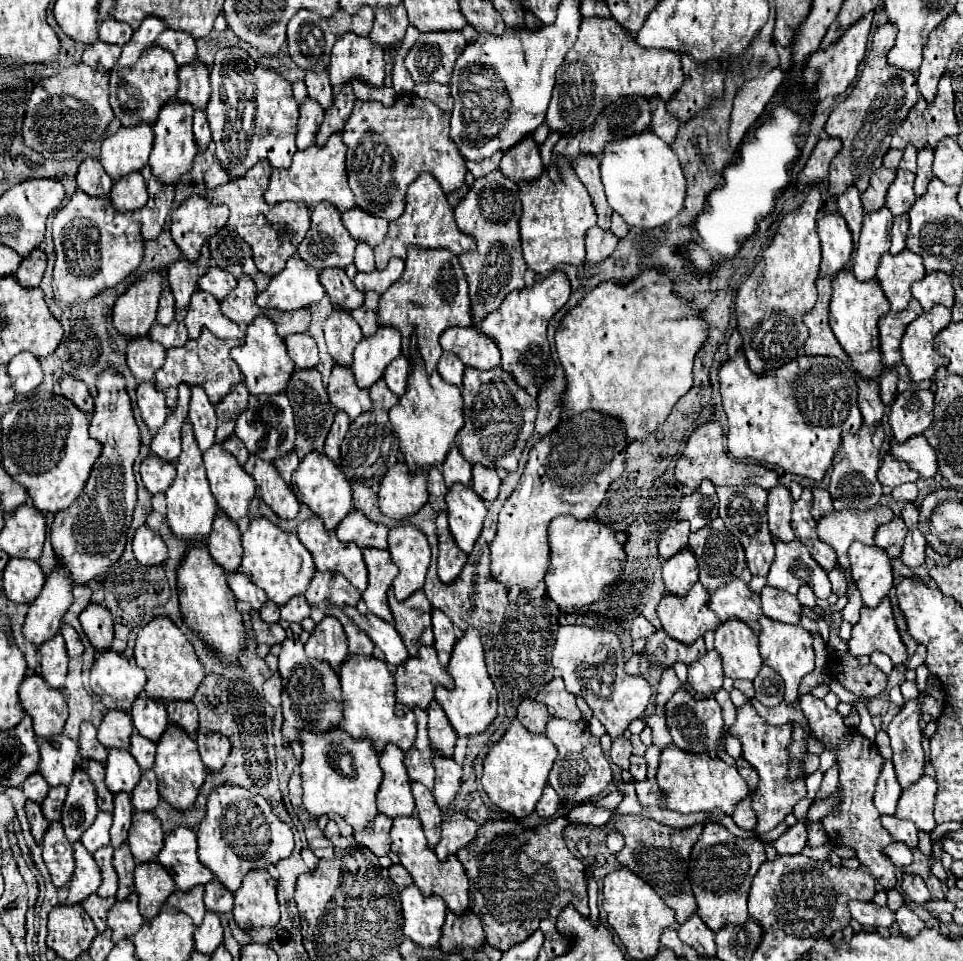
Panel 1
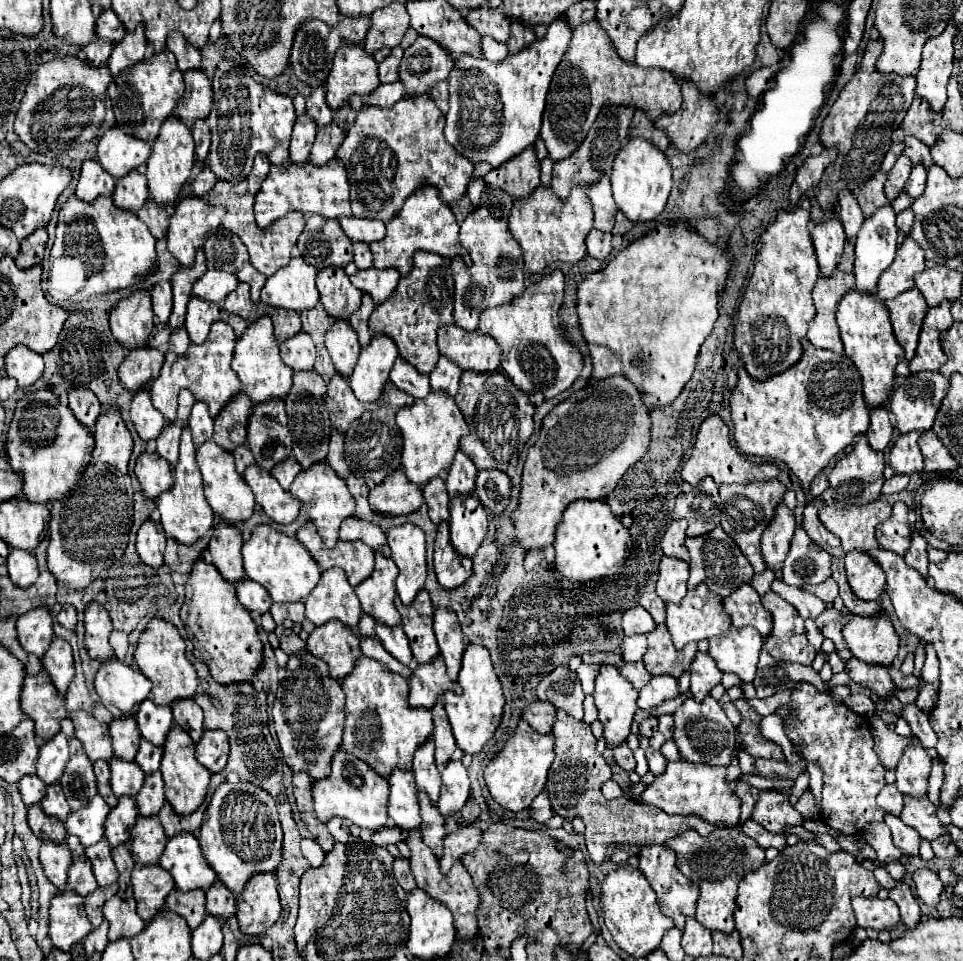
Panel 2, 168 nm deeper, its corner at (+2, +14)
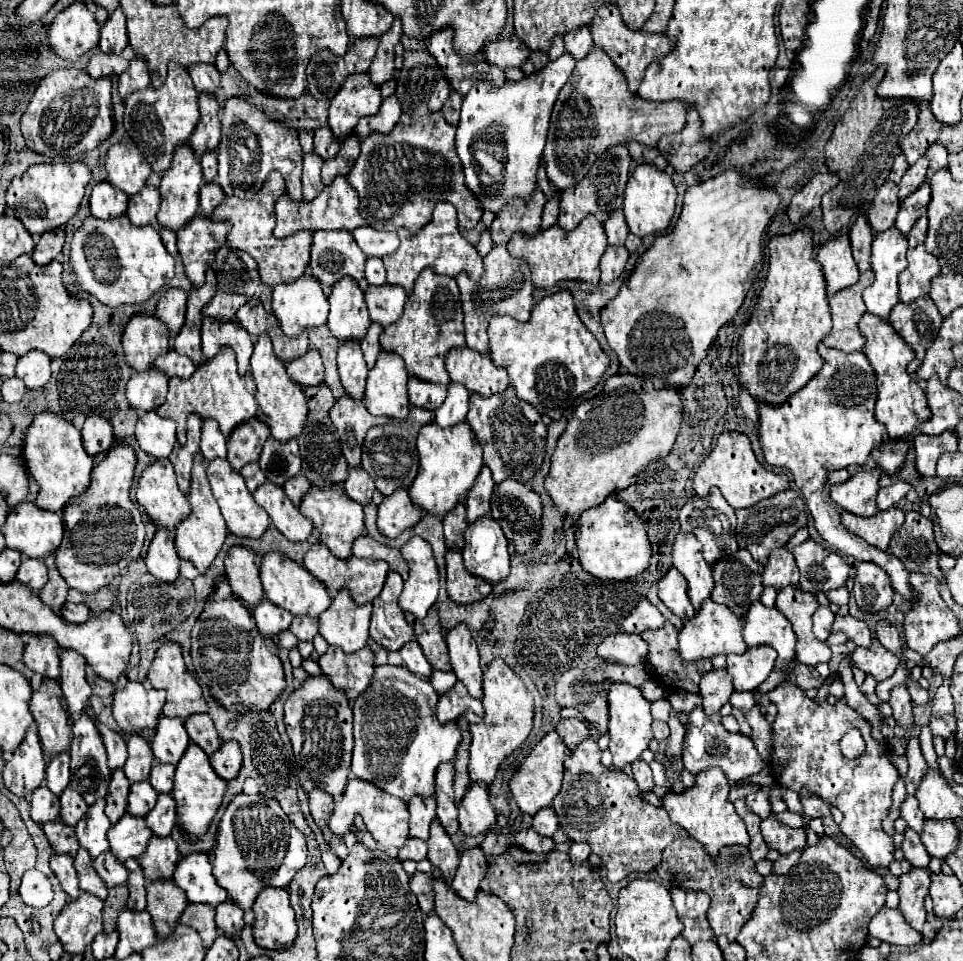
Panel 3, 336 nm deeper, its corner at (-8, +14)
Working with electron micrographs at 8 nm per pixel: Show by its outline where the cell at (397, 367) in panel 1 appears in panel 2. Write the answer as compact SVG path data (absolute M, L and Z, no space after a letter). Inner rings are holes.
M401 357L395 361L389 379L391 379L391 383L393 383L397 389L401 389L401 391L413 395L415 399L421 399L421 397L425 397L425 395L429 393L429 377L427 377L427 375L419 375L419 373L417 373L411 365L407 365L407 361L403 361Z

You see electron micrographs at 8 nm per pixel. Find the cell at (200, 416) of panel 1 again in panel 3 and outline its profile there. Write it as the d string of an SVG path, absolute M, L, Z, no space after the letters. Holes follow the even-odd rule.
M205 421L203 423L203 431L201 431L201 455L207 461L225 459L225 455L227 455L225 437L217 429L217 423L215 421Z

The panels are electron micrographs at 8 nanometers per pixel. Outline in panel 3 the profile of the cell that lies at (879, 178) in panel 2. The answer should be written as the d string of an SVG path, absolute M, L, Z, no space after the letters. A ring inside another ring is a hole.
M887 181L875 195L871 209L867 213L867 221L875 233L887 231L893 227L895 217L899 213L899 187L891 181Z

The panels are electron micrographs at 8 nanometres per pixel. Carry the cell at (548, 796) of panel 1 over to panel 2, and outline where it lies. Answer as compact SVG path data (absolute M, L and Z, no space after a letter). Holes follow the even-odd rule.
M547 791L539 793L539 795L533 799L533 803L531 803L531 807L529 807L529 813L531 813L531 817L533 817L537 823L547 823L547 821L549 821L549 817L553 815L553 811L551 811L551 801L549 801L549 793L547 793Z

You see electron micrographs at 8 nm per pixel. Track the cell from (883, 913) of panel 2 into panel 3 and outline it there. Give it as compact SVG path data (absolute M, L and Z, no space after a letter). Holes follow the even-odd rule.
M883 907L871 921L869 921L869 935L885 941L889 945L919 945L923 941L923 935L915 931L903 917L899 909L887 909Z

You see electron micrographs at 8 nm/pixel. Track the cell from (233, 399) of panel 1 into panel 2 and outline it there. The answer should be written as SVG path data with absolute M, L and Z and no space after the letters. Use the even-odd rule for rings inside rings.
M237 393L215 417L213 441L227 451L233 451L235 445L243 445L247 435L245 427L249 411L251 411L251 399L247 399L245 393Z

